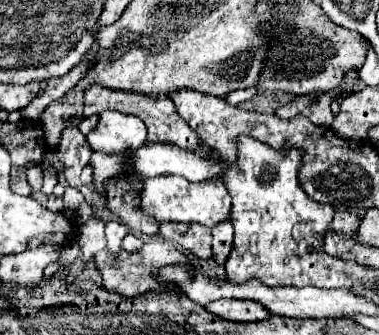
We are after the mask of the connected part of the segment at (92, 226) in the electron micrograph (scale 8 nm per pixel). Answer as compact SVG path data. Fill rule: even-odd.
M89 216L89 220L81 226L79 232L79 248L83 264L91 262L97 250L105 248L105 222L97 216Z

